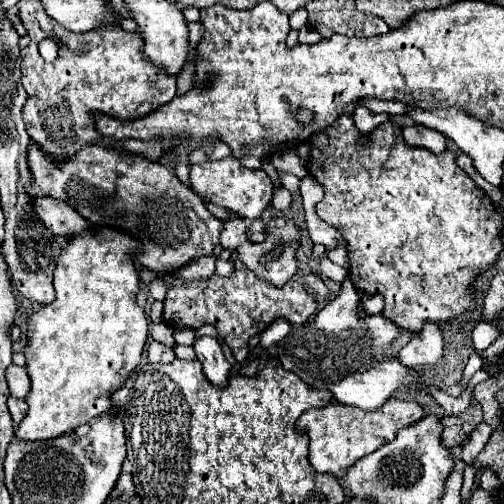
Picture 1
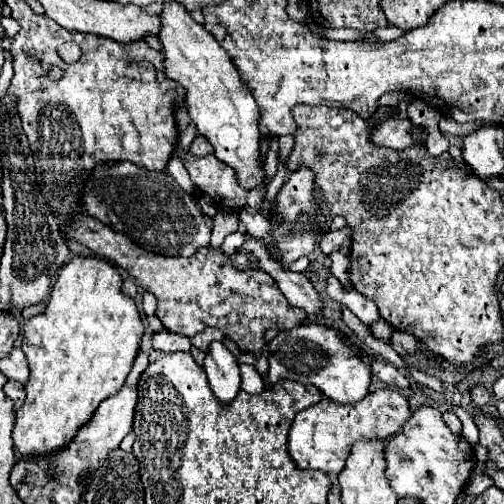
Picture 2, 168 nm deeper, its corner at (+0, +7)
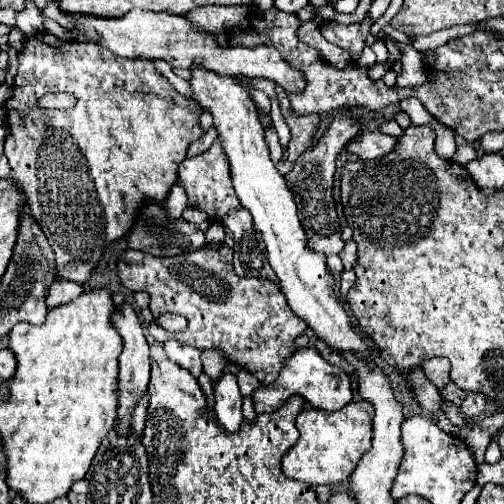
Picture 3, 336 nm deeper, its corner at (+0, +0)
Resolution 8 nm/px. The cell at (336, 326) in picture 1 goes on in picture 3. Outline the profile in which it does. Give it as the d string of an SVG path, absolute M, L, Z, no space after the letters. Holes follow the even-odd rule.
M300 348L284 362L284 368L282 368L280 376L274 380L274 384L260 386L258 390L252 392L254 410L256 410L256 414L274 412L288 400L288 396L302 396L310 406L314 406L318 410L338 410L338 408L346 406L352 400L350 378L340 368L328 364L318 354L318 350L312 350L312 348L304 350L304 348Z

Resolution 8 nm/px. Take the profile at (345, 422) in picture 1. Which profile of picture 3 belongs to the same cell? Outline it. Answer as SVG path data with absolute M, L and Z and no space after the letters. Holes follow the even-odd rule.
M350 402L336 412L324 412L316 408L304 408L296 418L296 428L300 432L298 442L284 454L282 472L288 478L308 482L308 484L326 484L334 486L350 478L360 456L370 450L372 440L372 404Z

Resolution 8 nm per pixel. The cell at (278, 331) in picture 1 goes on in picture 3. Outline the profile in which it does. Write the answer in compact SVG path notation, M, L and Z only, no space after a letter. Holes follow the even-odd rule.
M236 372L236 378L238 378L238 386L240 386L240 392L242 392L242 396L250 396L258 386L260 386L260 382L258 382L258 378L256 376L252 376L250 372Z

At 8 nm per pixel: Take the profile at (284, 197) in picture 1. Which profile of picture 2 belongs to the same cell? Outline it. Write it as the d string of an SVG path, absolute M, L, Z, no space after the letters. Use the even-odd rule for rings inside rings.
M270 139L270 149L266 153L266 165L264 165L264 173L270 179L274 179L278 171L278 139Z

